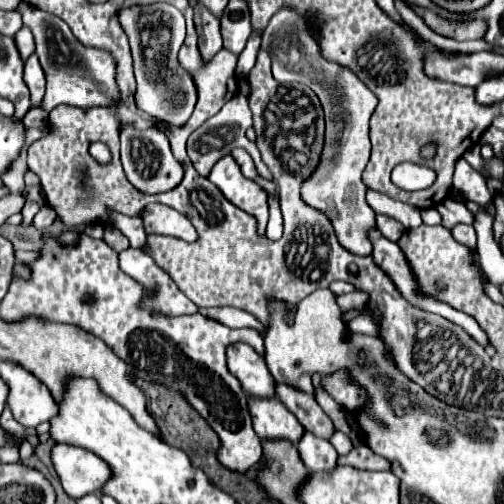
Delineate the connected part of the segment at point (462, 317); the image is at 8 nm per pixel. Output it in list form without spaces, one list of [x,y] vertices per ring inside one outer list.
[[[370,229],[370,243],[372,243],[372,259],[374,259],[374,263],[378,263],[378,267],[382,267],[382,271],[386,271],[386,275],[390,275],[390,281],[394,283],[394,287],[398,287],[398,291],[402,293],[402,297],[404,297],[408,303],[412,303],[412,305],[416,305],[416,307],[420,307],[420,309],[424,309],[424,311],[436,313],[436,315],[440,315],[440,317],[452,321],[454,325],[462,327],[472,339],[476,339],[480,345],[484,345],[488,351],[492,351],[490,345],[488,345],[488,341],[486,341],[486,333],[478,327],[478,323],[476,323],[472,317],[468,317],[468,315],[462,313],[462,311],[452,309],[452,307],[446,305],[446,303],[438,303],[436,299],[424,297],[424,295],[418,293],[418,285],[416,285],[416,281],[414,281],[414,275],[412,275],[412,271],[410,271],[410,267],[408,267],[408,263],[406,263],[406,257],[404,257],[402,249],[400,249],[396,243],[388,241],[378,229]]]

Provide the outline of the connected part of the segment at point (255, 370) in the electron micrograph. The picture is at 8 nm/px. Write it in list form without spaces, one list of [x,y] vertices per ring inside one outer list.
[[[234,343],[226,349],[228,369],[240,381],[242,389],[254,397],[274,397],[274,377],[270,375],[264,357],[248,343]]]

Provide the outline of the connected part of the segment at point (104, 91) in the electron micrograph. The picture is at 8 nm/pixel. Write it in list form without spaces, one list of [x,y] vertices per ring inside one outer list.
[[[20,3],[16,9],[22,15],[26,27],[30,27],[36,39],[36,53],[40,57],[44,75],[46,75],[46,95],[44,95],[44,111],[58,107],[58,105],[72,105],[72,107],[108,107],[116,109],[120,101],[120,91],[116,85],[116,67],[114,57],[108,51],[86,47],[74,39],[68,25],[48,15],[28,3]]]

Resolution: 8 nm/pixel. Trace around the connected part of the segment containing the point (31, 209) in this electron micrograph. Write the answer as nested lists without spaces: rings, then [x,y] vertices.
[[[26,202],[24,209],[22,209],[23,222],[22,225],[29,226],[36,213],[41,209],[42,205],[40,203]]]

